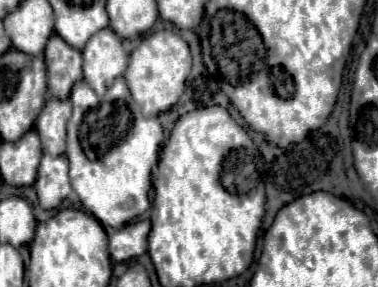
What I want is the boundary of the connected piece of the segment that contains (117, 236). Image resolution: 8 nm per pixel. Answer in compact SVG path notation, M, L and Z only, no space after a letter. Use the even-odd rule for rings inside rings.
M140 219L128 223L122 229L116 229L110 235L110 257L114 261L128 261L132 257L144 255L148 249L148 233L150 233L148 219Z

